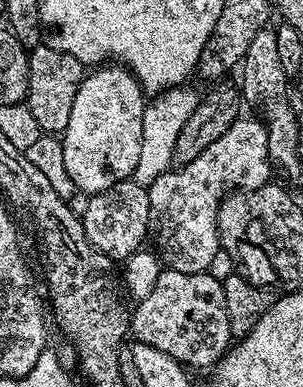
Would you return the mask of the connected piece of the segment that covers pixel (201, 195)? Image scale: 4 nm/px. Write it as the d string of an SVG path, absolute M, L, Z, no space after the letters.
M238 117L214 144L186 167L164 171L150 183L149 234L152 250L170 271L208 272L212 259L221 250L217 236L217 210L226 195L250 191L270 182L271 160L267 149L267 129L260 118Z

